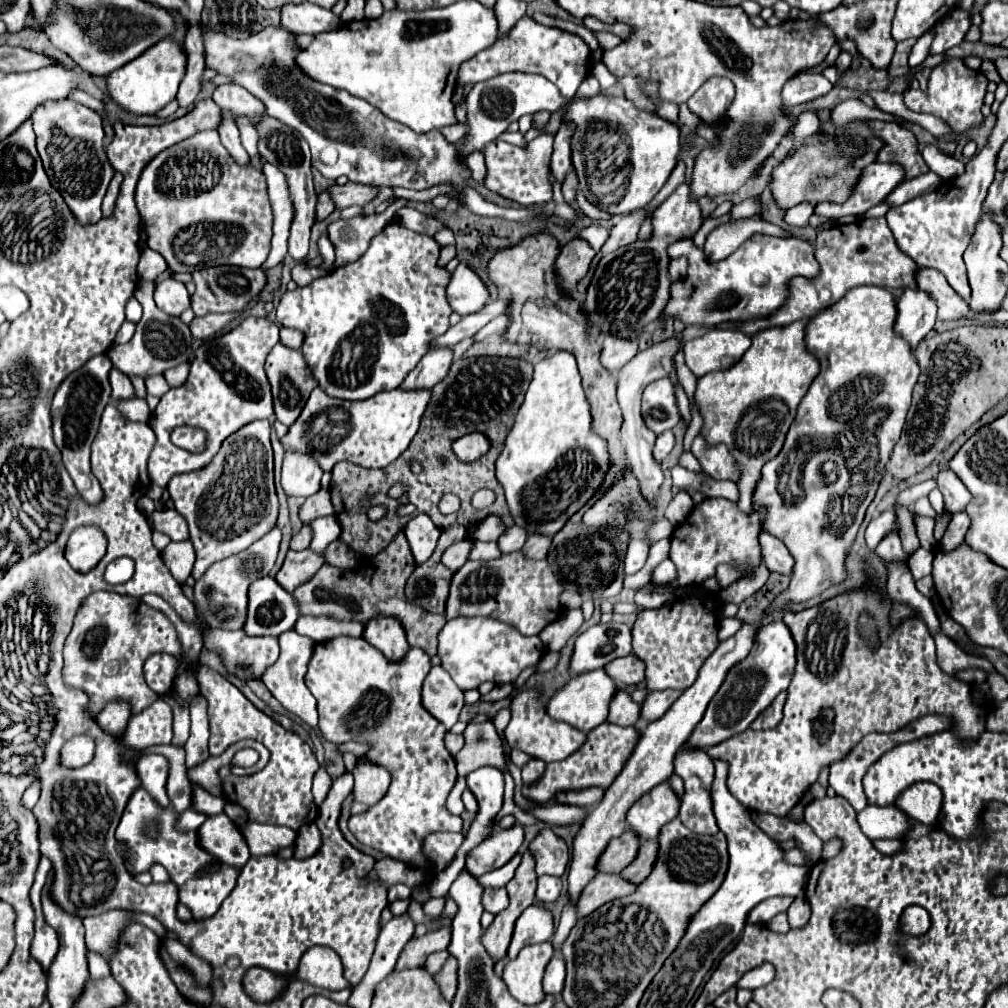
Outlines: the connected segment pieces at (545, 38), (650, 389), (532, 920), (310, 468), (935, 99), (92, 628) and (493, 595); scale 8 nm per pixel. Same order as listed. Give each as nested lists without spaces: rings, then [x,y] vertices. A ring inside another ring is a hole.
[[[523,17],[511,29],[509,35],[499,39],[493,47],[477,53],[473,59],[465,61],[459,69],[457,81],[461,85],[467,85],[469,81],[477,83],[477,81],[493,79],[507,71],[521,71],[521,73],[543,75],[545,79],[555,83],[565,97],[573,97],[577,93],[581,81],[589,75],[587,57],[589,57],[589,49],[577,35],[571,35],[567,31],[553,29],[553,27],[543,27],[543,25],[535,23],[531,17]]]
[[[669,377],[657,379],[647,385],[643,393],[643,419],[645,425],[657,435],[667,429],[673,429],[679,423],[681,415],[677,409],[675,387]]]
[[[529,907],[523,911],[523,915],[515,923],[513,939],[507,949],[507,957],[515,959],[517,953],[531,943],[541,943],[549,941],[553,937],[553,917],[547,909],[543,907]]]
[[[285,451],[281,485],[289,497],[311,497],[321,489],[321,467],[301,451]]]
[[[951,59],[951,61],[939,63],[933,69],[933,73],[929,77],[927,93],[923,93],[921,89],[911,89],[911,91],[903,93],[903,99],[911,111],[939,115],[941,119],[945,119],[951,125],[953,133],[961,133],[969,127],[977,127],[983,121],[981,107],[983,107],[983,99],[987,93],[987,85],[989,85],[989,81],[981,71],[973,71],[973,69],[965,67],[963,61]]]
[[[95,591],[83,599],[81,607],[77,609],[75,625],[65,641],[65,683],[69,687],[83,689],[91,697],[89,711],[93,717],[97,717],[109,699],[125,699],[131,703],[133,713],[139,713],[155,701],[155,695],[143,677],[143,663],[153,653],[169,653],[177,657],[179,667],[175,679],[178,694],[190,703],[199,694],[199,683],[195,677],[199,661],[185,658],[173,623],[161,611],[145,605],[141,599],[129,599],[109,591]]]
[[[521,551],[505,553],[491,561],[467,561],[453,577],[445,617],[483,615],[501,619],[517,627],[523,635],[539,635],[547,625],[561,617],[561,591],[563,587],[553,571],[549,571],[549,563],[527,559]]]

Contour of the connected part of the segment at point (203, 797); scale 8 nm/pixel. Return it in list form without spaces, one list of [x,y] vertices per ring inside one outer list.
[[[193,785],[193,807],[195,811],[201,811],[205,815],[219,815],[223,813],[225,807],[225,799],[223,797],[213,797],[207,791],[203,791],[201,787]]]

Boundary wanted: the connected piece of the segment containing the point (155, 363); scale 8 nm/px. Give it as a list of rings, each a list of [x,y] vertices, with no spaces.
[[[139,283],[135,289],[135,299],[143,305],[143,317],[137,323],[135,335],[129,343],[125,345],[113,345],[111,351],[107,353],[109,359],[113,361],[113,365],[125,373],[125,375],[139,375],[139,377],[149,377],[149,375],[157,375],[163,373],[169,367],[175,367],[179,363],[191,361],[193,357],[193,347],[191,347],[191,331],[189,325],[185,325],[179,317],[167,315],[161,309],[157,309],[155,301],[153,301],[153,289],[155,283]]]

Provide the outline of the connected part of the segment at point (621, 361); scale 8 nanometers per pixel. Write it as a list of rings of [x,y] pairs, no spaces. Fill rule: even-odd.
[[[605,335],[603,337],[603,353],[601,363],[607,371],[617,373],[623,365],[627,365],[637,355],[639,339],[621,339],[619,335]]]

